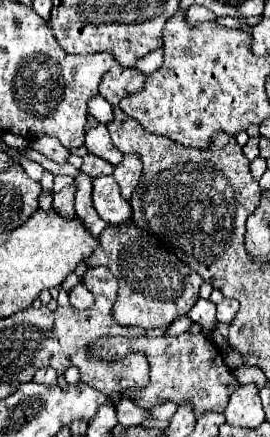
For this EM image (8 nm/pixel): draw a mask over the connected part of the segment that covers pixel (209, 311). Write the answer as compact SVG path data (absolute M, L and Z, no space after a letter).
M199 299L199 301L193 305L193 309L187 313L187 317L189 317L193 323L201 325L201 331L209 337L209 341L213 341L211 331L215 331L217 319L215 319L215 305L213 305L211 301Z

